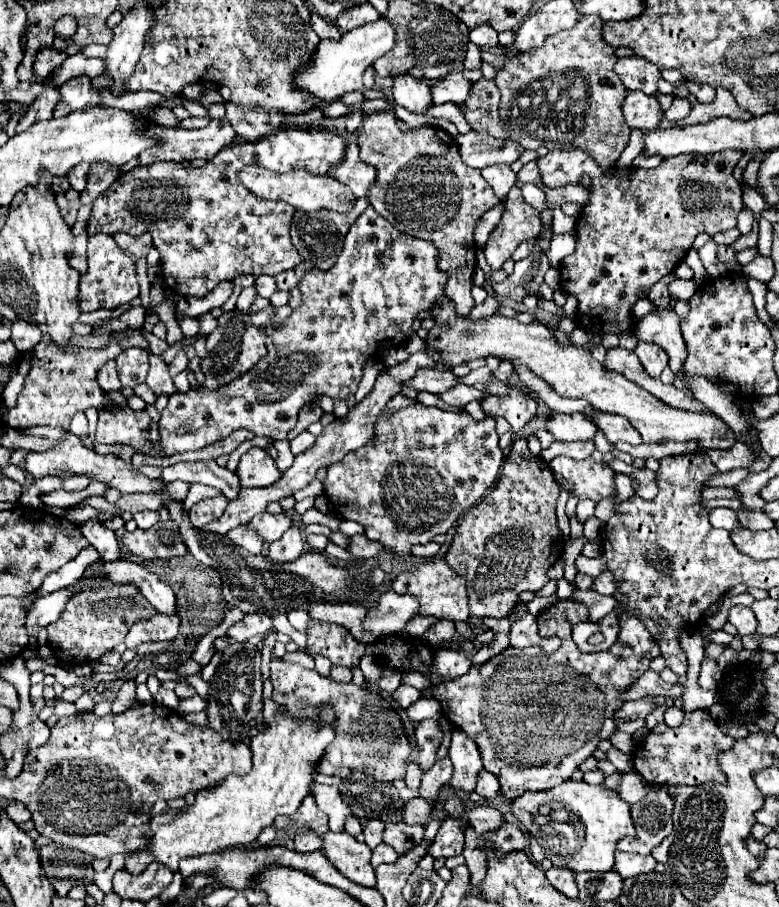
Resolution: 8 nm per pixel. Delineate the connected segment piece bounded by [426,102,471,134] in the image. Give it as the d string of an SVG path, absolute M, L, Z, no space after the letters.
M453 102L433 106L430 110L428 110L426 116L442 118L456 124L460 134L467 134L471 130L470 125L466 122L460 112L458 105Z

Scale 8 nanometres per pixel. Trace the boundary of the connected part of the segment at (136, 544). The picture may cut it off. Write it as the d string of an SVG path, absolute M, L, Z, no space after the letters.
M172 520L158 522L150 530L126 532L124 546L144 560L174 558L188 554L188 546L184 544L178 526L174 526Z

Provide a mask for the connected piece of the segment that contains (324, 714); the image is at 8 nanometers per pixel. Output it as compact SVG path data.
M266 700L264 702L264 722L268 724L268 730L256 734L250 740L250 748L254 748L252 770L244 776L230 776L228 780L224 780L224 784L218 784L216 788L206 788L204 792L198 792L194 806L184 806L182 810L168 808L164 814L154 816L150 820L152 838L150 838L148 846L142 852L126 858L124 870L130 872L132 876L136 876L148 864L158 862L158 864L164 864L166 868L170 868L172 872L176 872L178 862L182 858L194 858L194 856L202 856L202 854L216 854L216 852L222 852L228 848L248 846L250 842L254 842L258 838L258 834L264 826L270 826L274 822L276 816L294 814L298 810L302 798L308 794L310 784L314 782L312 774L316 772L316 762L324 754L324 748L336 736L332 730L332 720L334 720L332 708L322 708L322 712L320 712L322 726L320 728L312 728L310 724L298 724L292 716L282 716L282 708L272 704L272 700Z

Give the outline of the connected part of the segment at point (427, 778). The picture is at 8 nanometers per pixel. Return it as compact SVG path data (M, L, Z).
M448 758L438 760L432 770L428 770L422 776L422 784L420 784L420 796L428 798L428 800L436 800L436 796L440 794L440 788L450 780L452 776L452 762Z

